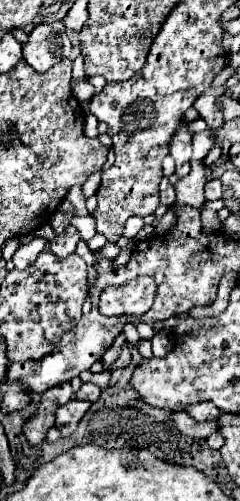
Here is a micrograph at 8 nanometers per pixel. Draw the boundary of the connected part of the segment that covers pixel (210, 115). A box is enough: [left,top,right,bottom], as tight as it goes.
[194,86,224,128]

